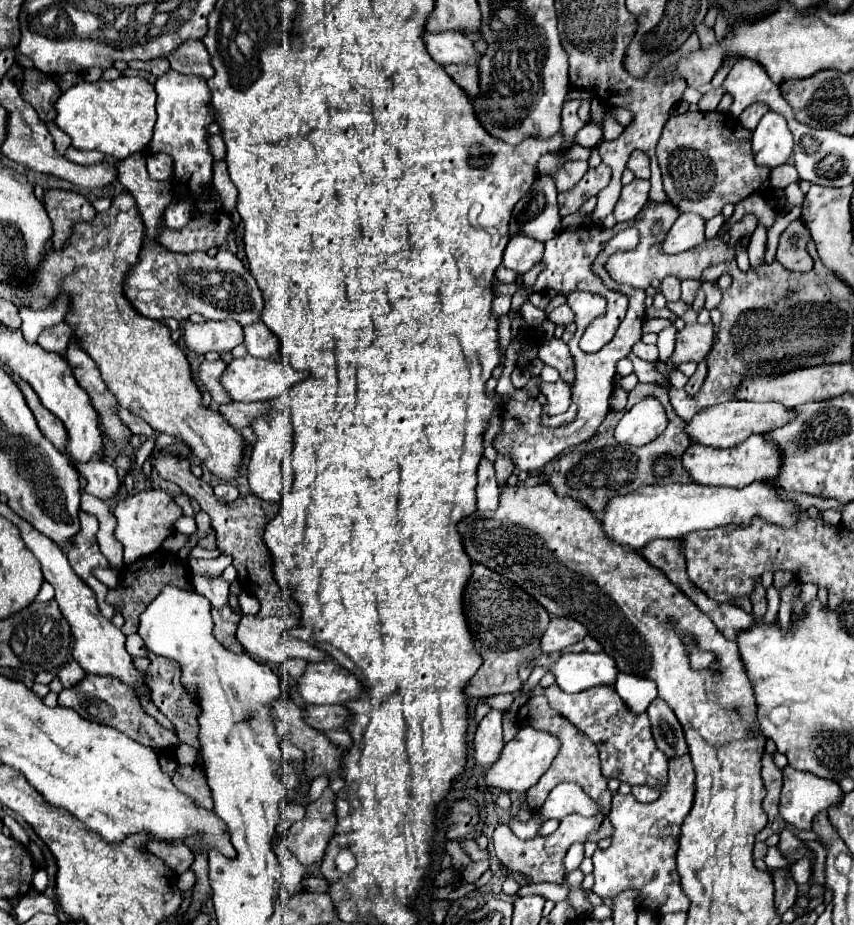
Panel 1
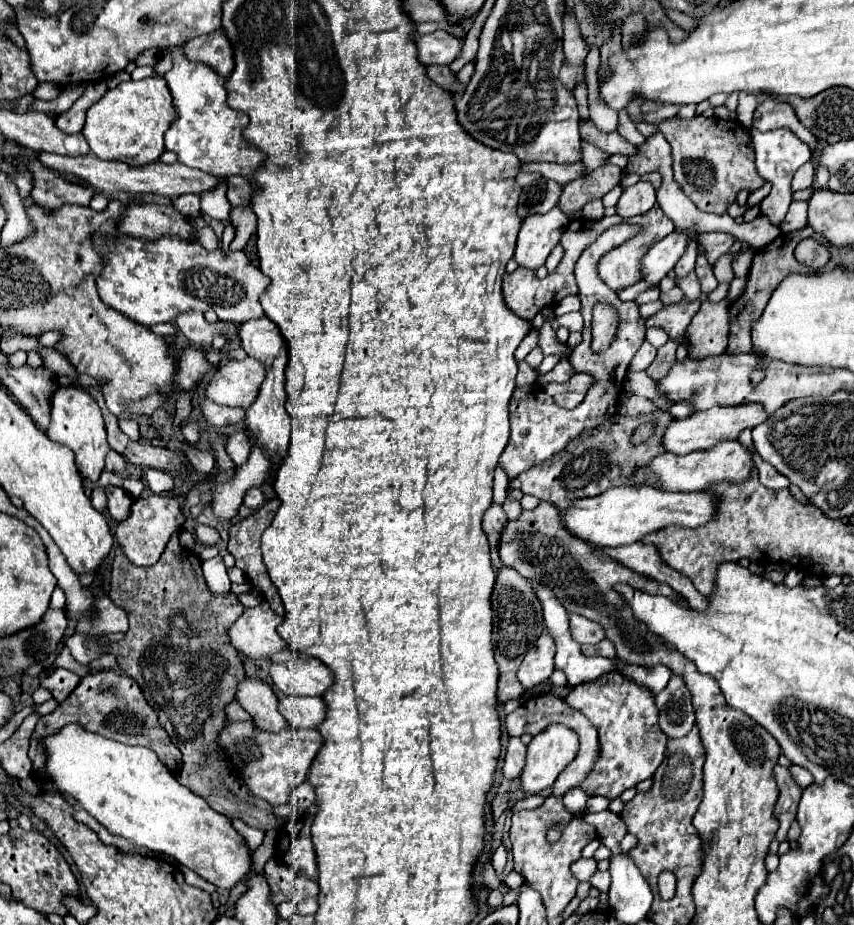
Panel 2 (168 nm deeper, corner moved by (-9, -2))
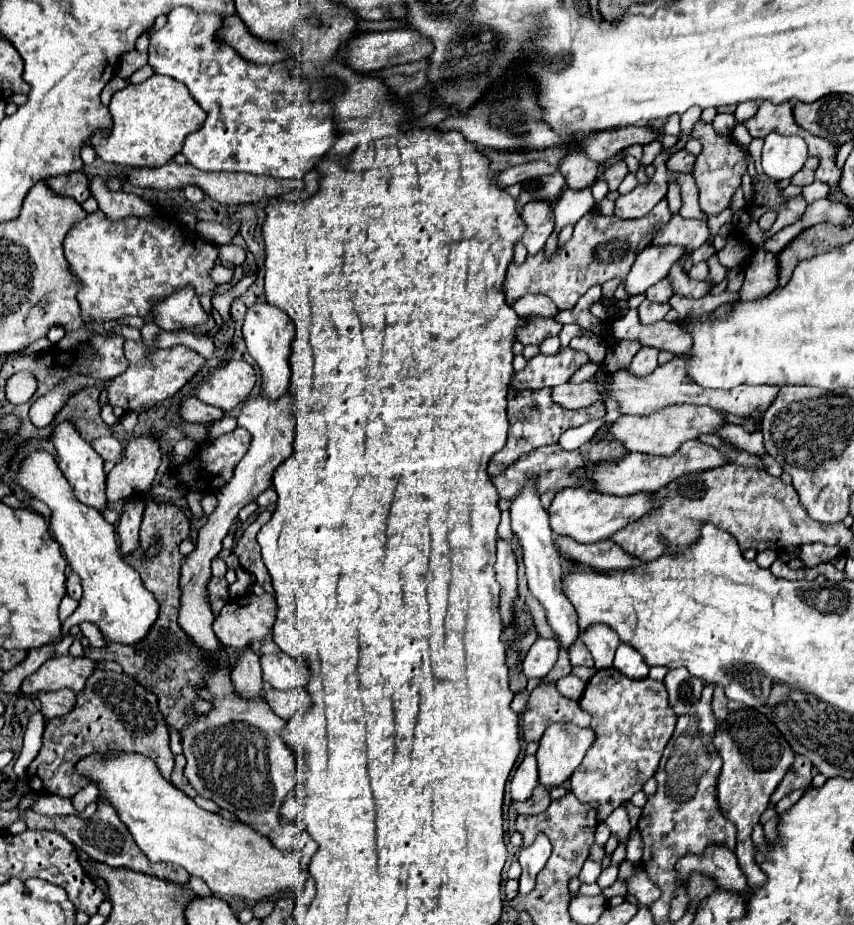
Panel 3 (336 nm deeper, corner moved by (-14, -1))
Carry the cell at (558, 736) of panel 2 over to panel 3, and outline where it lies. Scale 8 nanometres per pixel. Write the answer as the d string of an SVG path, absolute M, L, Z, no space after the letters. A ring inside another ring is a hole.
M564 723L550 725L544 731L540 747L536 751L538 783L544 785L546 789L552 789L568 781L592 743L594 743L592 729L582 729Z

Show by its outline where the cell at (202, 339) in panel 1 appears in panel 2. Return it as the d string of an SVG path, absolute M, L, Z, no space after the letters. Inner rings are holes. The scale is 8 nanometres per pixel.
M183 312L175 318L175 324L195 346L211 344L211 338L215 334L227 334L227 326L217 328L215 324L209 324L203 318L203 312Z

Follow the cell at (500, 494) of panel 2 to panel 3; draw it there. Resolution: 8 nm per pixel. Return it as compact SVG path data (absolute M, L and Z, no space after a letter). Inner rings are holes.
M502 511L500 523L498 525L497 533L499 537L510 541L514 554L517 552L517 542L513 539L513 531L511 529L511 521L509 511Z

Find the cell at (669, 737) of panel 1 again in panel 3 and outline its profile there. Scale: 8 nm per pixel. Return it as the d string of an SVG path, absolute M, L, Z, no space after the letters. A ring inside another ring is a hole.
M672 669L668 673L668 677L664 679L666 691L668 691L668 699L670 699L670 707L676 711L676 715L684 715L688 713L702 695L704 689L704 681L694 677L688 669Z

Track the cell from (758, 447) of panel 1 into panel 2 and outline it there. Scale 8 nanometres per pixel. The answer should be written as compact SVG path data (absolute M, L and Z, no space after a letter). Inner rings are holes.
M723 440L719 442L715 448L709 450L695 450L691 454L685 456L675 456L675 454L659 454L651 460L651 464L647 464L647 468L637 468L631 474L631 482L637 486L655 486L655 488L667 488L667 490L679 490L679 492L701 492L705 490L709 484L717 484L717 482L745 482L749 478L749 472L753 468L753 460L751 454L737 442L729 442Z

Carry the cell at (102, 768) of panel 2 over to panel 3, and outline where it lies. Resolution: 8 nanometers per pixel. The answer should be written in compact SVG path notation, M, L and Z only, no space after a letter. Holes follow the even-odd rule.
M96 751L76 763L76 773L98 787L148 859L184 867L190 875L202 877L214 895L260 901L288 889L304 891L306 871L298 863L300 853L282 853L252 827L200 809L194 799L164 779L146 755Z

